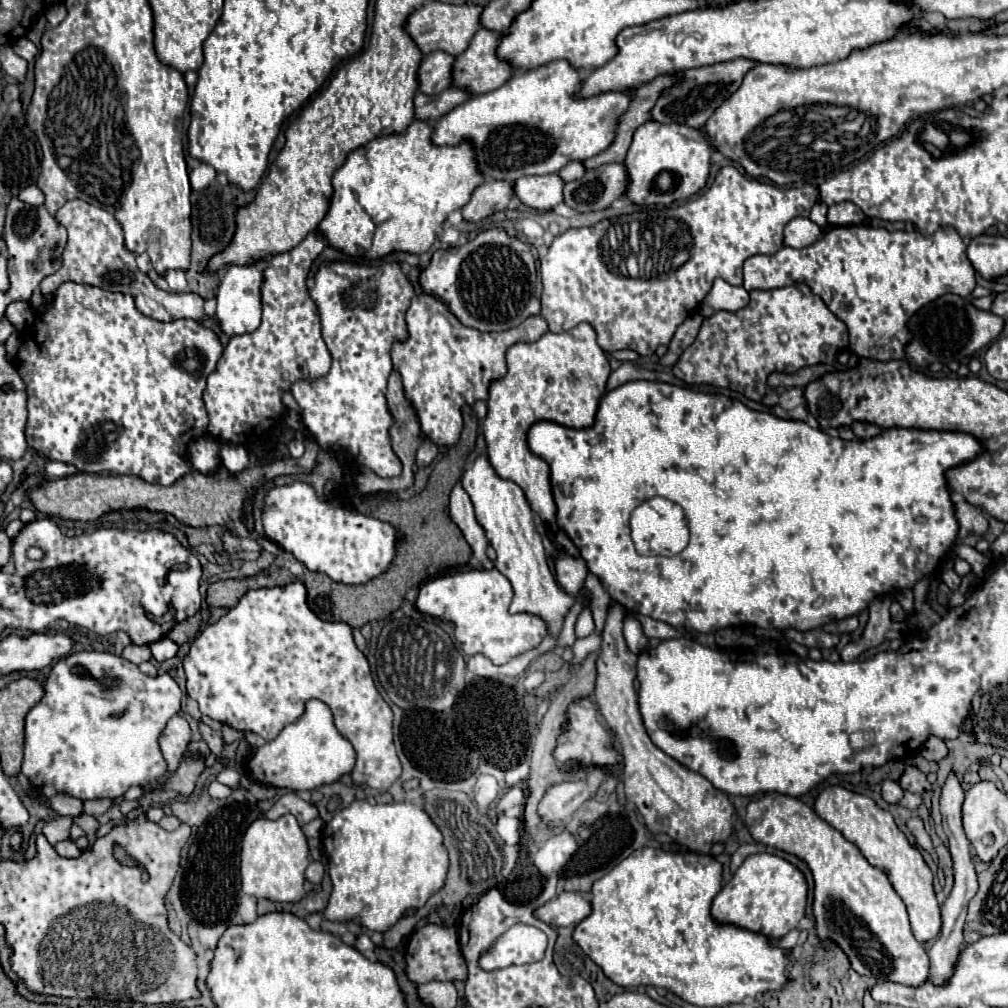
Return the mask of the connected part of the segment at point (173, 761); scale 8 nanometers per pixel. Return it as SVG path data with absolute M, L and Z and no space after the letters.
M179 714L173 716L159 738L159 746L161 746L169 772L175 772L177 766L181 764L181 758L183 758L183 752L185 752L189 740L191 740L191 728L189 728L187 720Z

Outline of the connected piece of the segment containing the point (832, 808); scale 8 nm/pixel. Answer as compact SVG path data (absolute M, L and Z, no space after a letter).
M827 786L815 800L815 812L821 820L829 822L835 830L839 830L849 842L853 842L867 862L879 870L883 870L893 884L895 892L907 906L913 934L919 942L927 942L939 934L941 928L941 912L933 892L933 874L925 864L921 852L913 848L905 834L893 822L893 816L879 808L869 796L855 794L843 786Z

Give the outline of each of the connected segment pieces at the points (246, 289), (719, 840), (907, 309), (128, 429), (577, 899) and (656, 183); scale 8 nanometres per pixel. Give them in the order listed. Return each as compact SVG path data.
M255 262L251 266L229 266L221 278L217 292L217 312L215 320L225 336L247 334L259 326L261 318L261 294L259 286L263 282L263 262Z
M615 604L609 610L601 650L597 656L597 680L593 700L599 706L601 716L617 734L625 766L623 766L623 784L627 802L635 804L639 814L645 820L645 826L653 834L669 834L677 844L687 846L687 850L697 854L711 854L713 844L723 844L735 830L737 810L729 796L717 788L701 774L687 770L671 756L663 754L647 736L637 708L635 694L635 662L637 656L627 648L621 628L625 620L625 610Z
M833 226L829 228L821 240L809 244L805 248L783 246L777 254L771 256L751 256L743 264L743 288L747 292L761 288L783 288L791 284L805 282L813 294L817 294L827 308L841 318L849 328L851 350L863 358L873 360L903 360L905 358L905 342L909 342L909 318L933 298L939 298L945 292L953 292L961 298L967 298L975 284L975 270L965 254L965 244L961 236L951 228L943 226L931 236L923 236L915 232L889 232L885 228L871 226Z
M63 282L55 292L53 298L45 300L43 314L37 314L33 324L47 324L47 338L43 342L37 342L37 338L29 336L23 340L19 352L17 352L17 372L21 374L25 382L27 392L27 424L25 424L25 438L29 448L35 452L41 452L47 460L57 460L63 464L75 466L79 472L91 472L91 474L129 474L137 478L145 478L145 482L161 482L161 486L171 486L179 478L183 478L189 470L189 458L187 458L187 446L195 436L203 436L207 430L207 412L201 400L201 394L205 390L207 376L215 370L215 364L223 352L223 346L215 332L203 328L195 320L173 320L173 322L157 322L155 318L149 318L141 314L133 302L131 294L117 294L109 290L97 290L97 286L81 286L77 282Z
M563 892L555 896L553 900L545 902L543 906L535 908L535 918L541 918L541 922L559 928L559 926L575 926L583 918L587 918L591 912L591 904L585 896L577 892Z
M653 120L645 122L635 130L633 142L623 160L629 178L629 186L623 198L637 206L667 206L675 200L685 200L697 194L709 176L711 152L713 146L703 130L695 130L683 124L659 124Z

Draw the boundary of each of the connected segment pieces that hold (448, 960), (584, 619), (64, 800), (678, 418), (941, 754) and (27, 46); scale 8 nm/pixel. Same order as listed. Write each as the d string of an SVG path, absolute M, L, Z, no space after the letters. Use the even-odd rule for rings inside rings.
M425 924L425 926L417 928L407 942L405 962L407 962L405 974L415 984L427 984L433 980L437 980L437 982L455 982L455 980L465 982L465 978L467 978L467 962L461 954L459 938L453 928L443 926L443 924Z
M583 610L581 614L579 614L579 618L577 618L577 624L575 624L575 634L579 636L579 638L583 638L583 636L589 636L591 632L593 632L593 618L591 618L591 612L589 610Z
M57 796L47 800L51 804L51 808L61 814L61 816L77 816L81 814L81 800L77 798L69 798L69 796Z
M627 382L611 392L607 392L597 410L595 426L575 430L561 426L557 422L539 420L529 428L527 444L533 454L543 458L549 464L551 470L551 492L557 506L555 514L555 530L547 530L547 534L553 538L557 530L565 532L575 548L579 550L581 558L585 560L591 574L595 574L611 600L619 602L629 612L639 612L643 616L651 616L655 620L663 620L671 626L683 626L695 632L715 632L719 628L727 626L739 626L739 624L753 624L759 628L775 628L775 630L813 630L823 626L823 622L841 620L853 614L859 614L869 606L869 602L875 596L889 594L893 590L901 588L913 588L913 584L933 574L935 568L943 562L943 556L947 556L947 550L951 548L951 542L957 538L957 518L953 514L953 504L949 500L949 488L945 484L945 470L951 466L963 464L973 460L981 452L981 444L975 436L963 434L963 432L935 432L935 430L907 430L907 428L889 428L881 432L879 436L863 442L845 442L841 438L831 438L825 432L811 428L805 422L793 422L793 420L781 420L767 412L755 412L743 406L739 400L733 400L723 394L703 394L685 390L673 384L665 382ZM651 496L663 496L679 506L689 516L689 530L691 540L689 546L671 558L663 556L639 556L635 554L633 542L629 538L629 512L639 506L643 500ZM817 598L823 598L823 604L819 608L813 608L813 602Z
M929 736L929 738L923 742L923 746L921 746L919 752L921 752L921 756L927 758L927 760L943 760L943 758L947 758L947 754L949 754L945 740L941 740L941 738L937 738L937 736Z
M19 38L19 40L13 44L13 50L15 50L15 54L19 54L21 58L25 58L27 62L31 62L31 60L37 56L37 46L35 46L31 40L27 40L27 38Z

